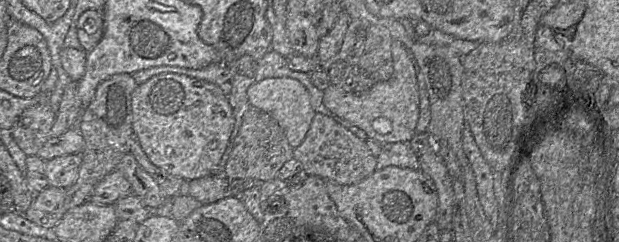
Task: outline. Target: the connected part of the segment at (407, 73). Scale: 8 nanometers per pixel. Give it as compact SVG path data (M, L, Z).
M393 40L391 53L393 74L388 80L376 83L362 92L349 92L340 87L329 85L323 91L322 102L333 114L365 131L369 138L380 143L409 142L416 133L415 129L419 117L419 93L413 62L411 62L412 53L409 48L398 40Z

